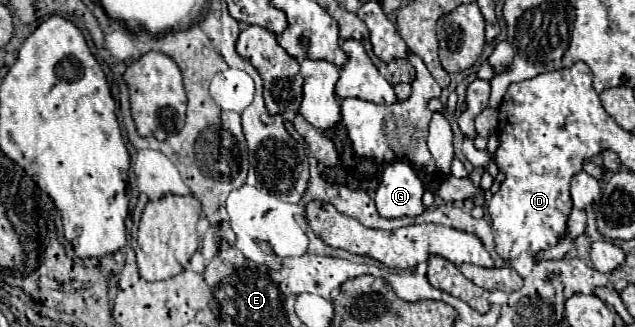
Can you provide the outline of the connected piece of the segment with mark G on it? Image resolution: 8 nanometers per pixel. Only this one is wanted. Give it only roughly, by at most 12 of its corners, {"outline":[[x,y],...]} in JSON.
{"outline":[[407,161],[385,167],[375,193],[385,217],[423,213],[423,191]]}

